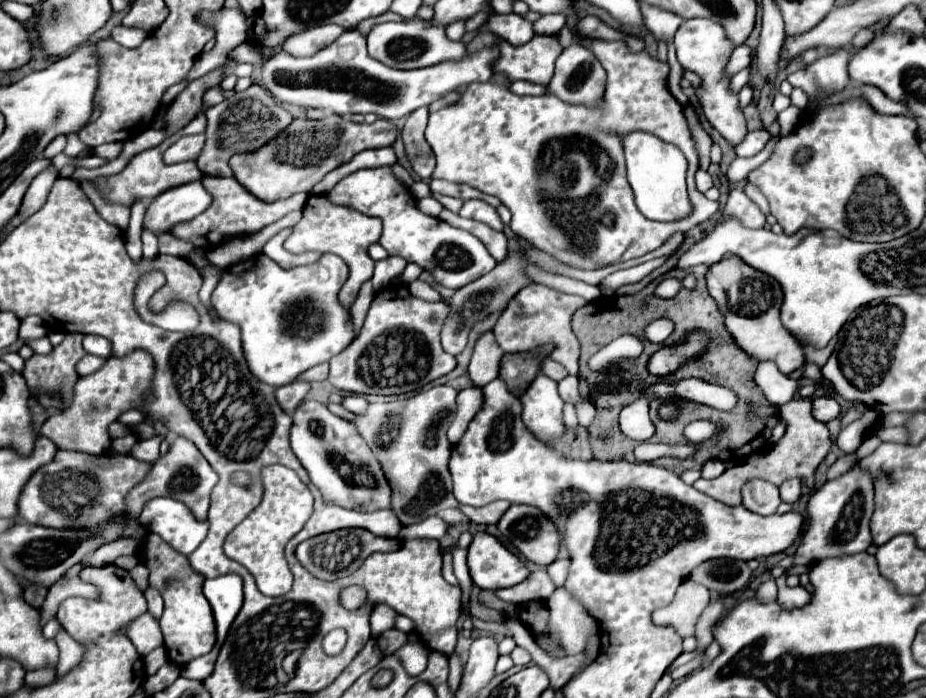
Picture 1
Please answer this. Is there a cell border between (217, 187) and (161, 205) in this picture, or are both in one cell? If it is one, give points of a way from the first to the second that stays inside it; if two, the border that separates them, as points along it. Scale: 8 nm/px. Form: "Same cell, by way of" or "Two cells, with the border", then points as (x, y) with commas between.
Two cells, with the border (171, 232), (177, 225), (183, 225), (184, 222), (197, 218), (213, 202), (211, 194), (207, 192), (201, 180)

